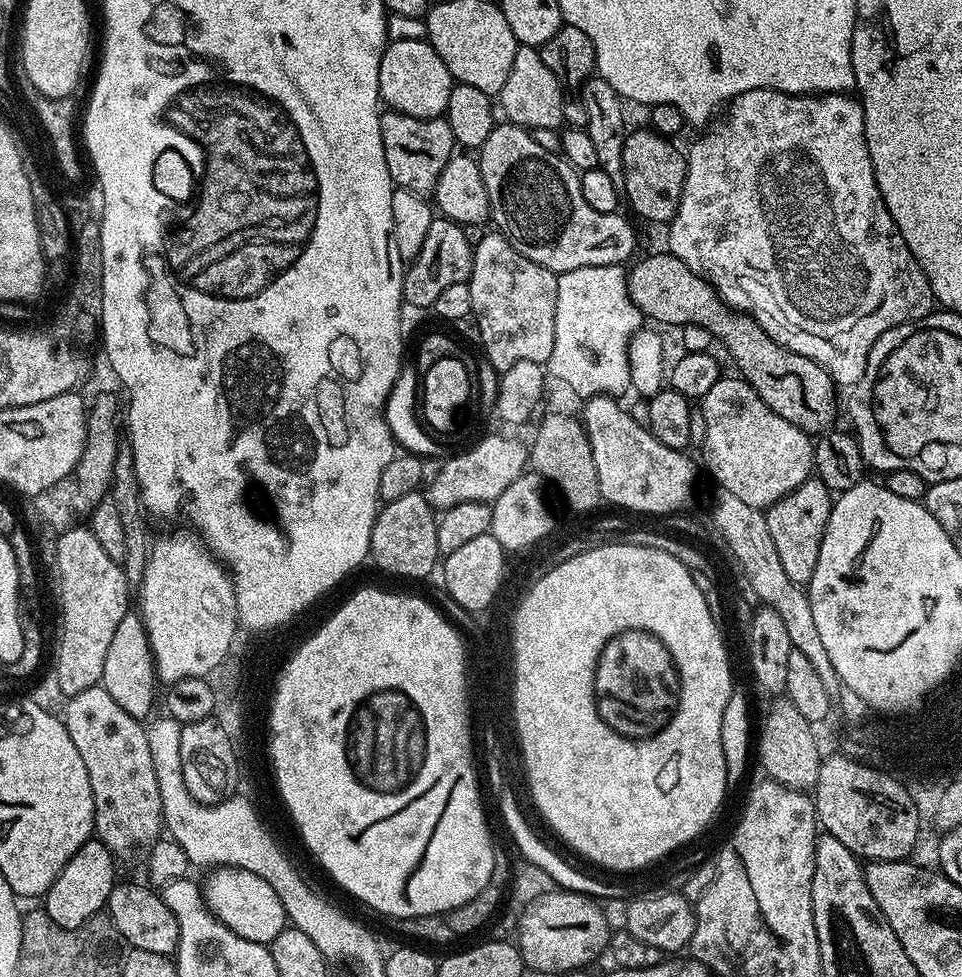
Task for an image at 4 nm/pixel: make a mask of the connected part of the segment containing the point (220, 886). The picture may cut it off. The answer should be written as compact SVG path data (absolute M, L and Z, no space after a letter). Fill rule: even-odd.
M231 866L219 867L209 873L208 881L203 881L202 895L209 910L223 922L234 934L246 938L250 942L271 945L274 938L278 938L280 931L286 926L284 907L274 894L274 886L266 882L266 878L258 878L250 870L242 870Z

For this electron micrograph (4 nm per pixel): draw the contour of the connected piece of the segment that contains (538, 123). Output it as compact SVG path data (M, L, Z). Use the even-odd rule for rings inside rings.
M517 47L514 54L514 66L510 66L510 75L506 86L498 93L498 108L505 112L507 119L519 128L529 130L536 127L559 129L564 124L565 89L560 80L552 73L550 66L542 62L539 48Z

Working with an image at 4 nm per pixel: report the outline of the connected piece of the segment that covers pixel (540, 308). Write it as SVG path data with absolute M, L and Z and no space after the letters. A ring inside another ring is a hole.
M492 230L487 233L487 236L482 238L482 242L478 242L472 250L472 273L466 282L470 290L470 302L472 303L472 315L476 317L476 324L480 331L479 347L484 347L484 356L490 363L496 367L497 373L510 370L510 366L514 366L514 362L538 362L539 364L547 365L550 354L554 350L554 310L558 306L558 275L551 272L546 266L538 266L538 262L534 262L515 248L510 241L500 235L499 231Z

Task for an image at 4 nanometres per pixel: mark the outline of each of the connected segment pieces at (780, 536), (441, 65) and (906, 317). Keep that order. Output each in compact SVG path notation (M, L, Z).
M809 478L802 486L774 502L764 512L766 530L770 530L770 538L774 538L774 550L778 550L782 570L786 570L790 582L804 586L814 574L833 499L833 493L828 491L828 487L820 479Z
M427 39L393 40L385 47L378 70L378 86L381 101L391 111L423 120L443 117L448 110L453 83L446 62L442 62Z
M759 88L744 90L742 94L738 94L727 105L726 111L728 111L728 121L725 124L713 123L704 130L709 132L702 133L693 142L692 149L687 149L688 169L678 210L666 228L667 251L682 262L686 262L686 266L690 266L694 274L713 284L716 293L725 300L729 308L743 310L753 320L757 320L762 330L766 330L766 334L770 334L770 338L777 340L783 348L802 354L818 366L822 366L837 385L854 386L866 370L866 362L874 342L878 342L878 338L886 334L886 330L899 324L921 320L931 316L934 311L930 282L918 266L914 254L910 254L910 246L906 246L906 238L902 238L894 218L890 218L890 210L886 210L886 202L878 190L878 182L874 178L874 166L870 162L866 146L864 106L859 99L843 92L795 96L773 88Z

